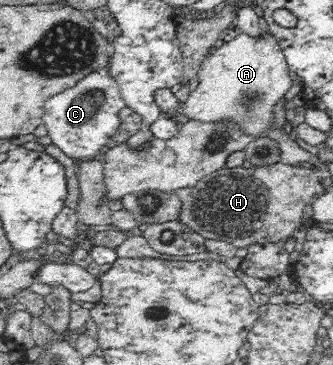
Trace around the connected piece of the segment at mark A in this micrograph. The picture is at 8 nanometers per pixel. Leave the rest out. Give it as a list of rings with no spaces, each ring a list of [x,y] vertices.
[[[264,32],[260,37],[250,37],[248,33],[237,36],[230,34],[224,37],[209,57],[202,61],[197,73],[197,79],[192,91],[181,107],[182,115],[190,120],[204,123],[230,120],[242,124],[246,134],[265,135],[267,129],[273,125],[273,107],[280,103],[284,94],[292,87],[289,67],[278,40],[270,33]]]

